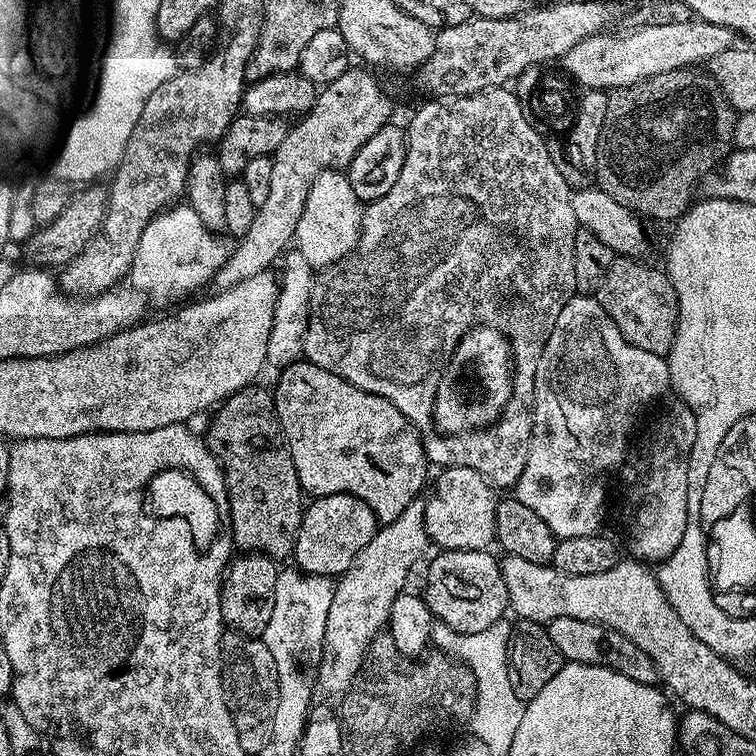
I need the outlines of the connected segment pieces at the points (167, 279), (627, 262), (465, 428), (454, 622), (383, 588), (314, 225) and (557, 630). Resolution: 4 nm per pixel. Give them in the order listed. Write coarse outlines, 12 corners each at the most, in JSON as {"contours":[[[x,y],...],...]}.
{"contours":[[[184,202],[142,232],[131,287],[156,304],[198,291],[229,249]],[[617,255],[594,295],[626,342],[667,357],[667,271]],[[496,328],[458,342],[432,411],[444,434],[495,424],[512,393]],[[443,550],[422,589],[439,623],[478,634],[509,611],[500,560]],[[424,506],[377,527],[335,581],[314,668],[343,701],[430,541]],[[320,172],[295,247],[313,270],[356,249],[362,202],[347,175]],[[554,618],[550,642],[567,663],[657,683],[650,654],[604,624]]]}

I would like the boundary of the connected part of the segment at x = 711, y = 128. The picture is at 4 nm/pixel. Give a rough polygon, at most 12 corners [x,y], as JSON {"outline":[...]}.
{"outline":[[707,71],[608,92],[596,184],[641,217],[692,207],[738,113]]}

